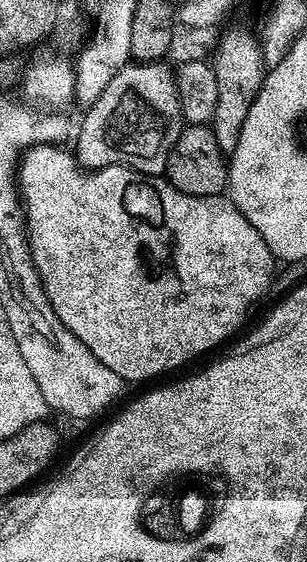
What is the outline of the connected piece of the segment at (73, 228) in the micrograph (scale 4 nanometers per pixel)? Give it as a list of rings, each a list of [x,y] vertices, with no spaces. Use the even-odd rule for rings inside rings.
[[[55,143],[39,144],[23,153],[18,164],[18,196],[22,201],[24,222],[28,234],[28,250],[44,285],[44,293],[56,311],[56,316],[68,329],[80,339],[103,362],[104,366],[116,372],[124,382],[130,380],[148,380],[151,376],[160,376],[163,372],[172,372],[183,364],[191,362],[195,356],[208,352],[228,340],[244,324],[248,311],[263,298],[272,284],[272,271],[278,265],[270,246],[250,226],[245,216],[240,214],[231,199],[223,195],[191,196],[172,185],[164,176],[150,176],[143,171],[135,172],[124,168],[123,163],[111,164],[105,168],[85,168],[71,151],[68,152]]]

